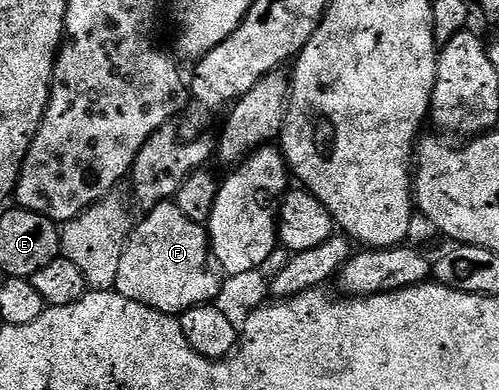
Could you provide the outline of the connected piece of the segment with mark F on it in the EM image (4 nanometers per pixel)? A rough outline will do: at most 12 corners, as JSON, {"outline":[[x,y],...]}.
{"outline":[[164,201],[119,259],[115,292],[180,315],[216,302],[205,225]]}

